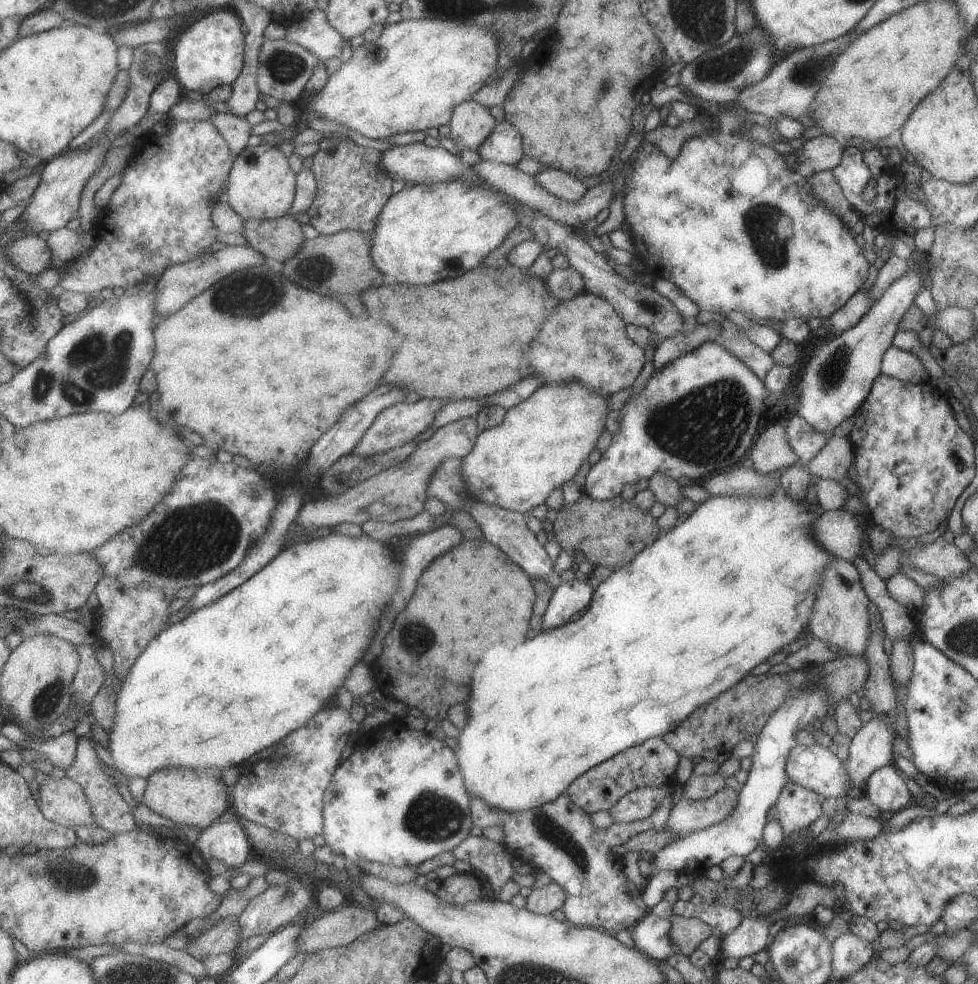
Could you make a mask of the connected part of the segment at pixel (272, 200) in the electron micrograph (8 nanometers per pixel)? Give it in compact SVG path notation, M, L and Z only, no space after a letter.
M264 142L248 147L237 157L230 175L228 198L238 214L246 220L279 219L291 213L298 194L299 175L294 172L290 158L279 145Z

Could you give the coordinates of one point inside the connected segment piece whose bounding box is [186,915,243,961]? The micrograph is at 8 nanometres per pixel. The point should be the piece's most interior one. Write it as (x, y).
(226, 936)

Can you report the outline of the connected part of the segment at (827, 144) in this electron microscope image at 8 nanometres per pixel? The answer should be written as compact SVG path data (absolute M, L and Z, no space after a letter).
M820 135L804 142L804 146L796 151L801 164L818 171L832 170L842 162L842 154L848 144L840 143L834 136Z

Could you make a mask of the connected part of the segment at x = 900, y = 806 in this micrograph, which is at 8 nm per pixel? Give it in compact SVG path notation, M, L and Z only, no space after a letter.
M886 764L875 770L866 781L864 792L881 812L898 813L912 804L912 794L896 769L895 764Z

